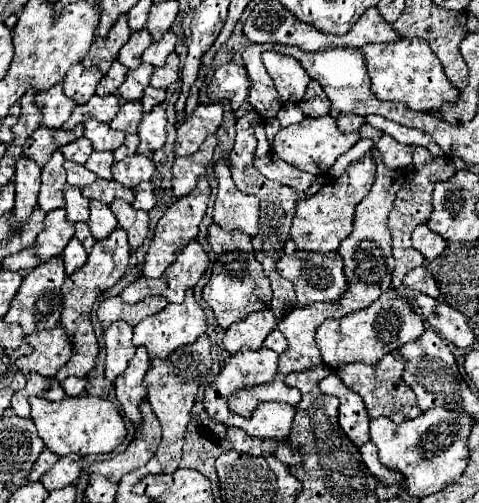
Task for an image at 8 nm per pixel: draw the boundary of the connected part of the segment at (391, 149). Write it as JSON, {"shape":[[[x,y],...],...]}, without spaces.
{"shape":[[[381,136],[375,142],[375,148],[379,150],[383,164],[387,168],[391,168],[391,170],[403,170],[405,166],[411,164],[413,148],[411,146],[405,146],[405,144],[399,144],[391,136]]]}

